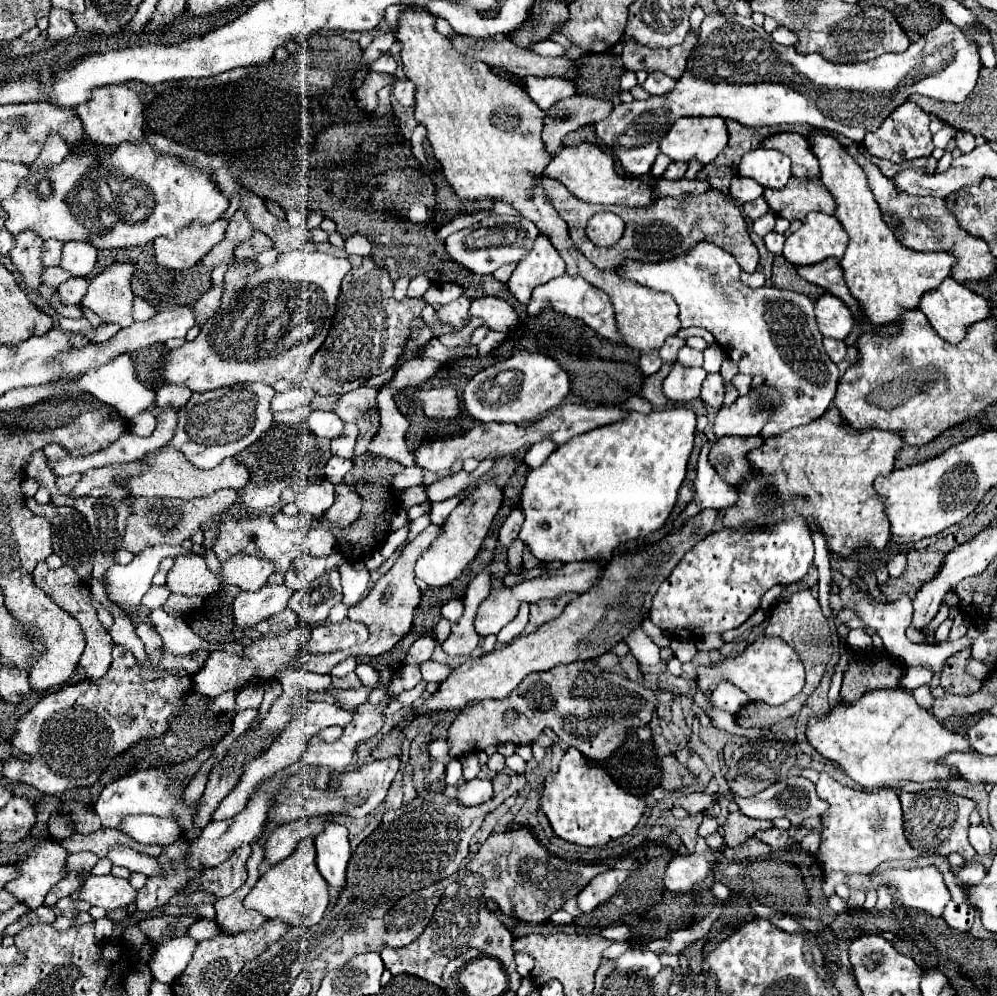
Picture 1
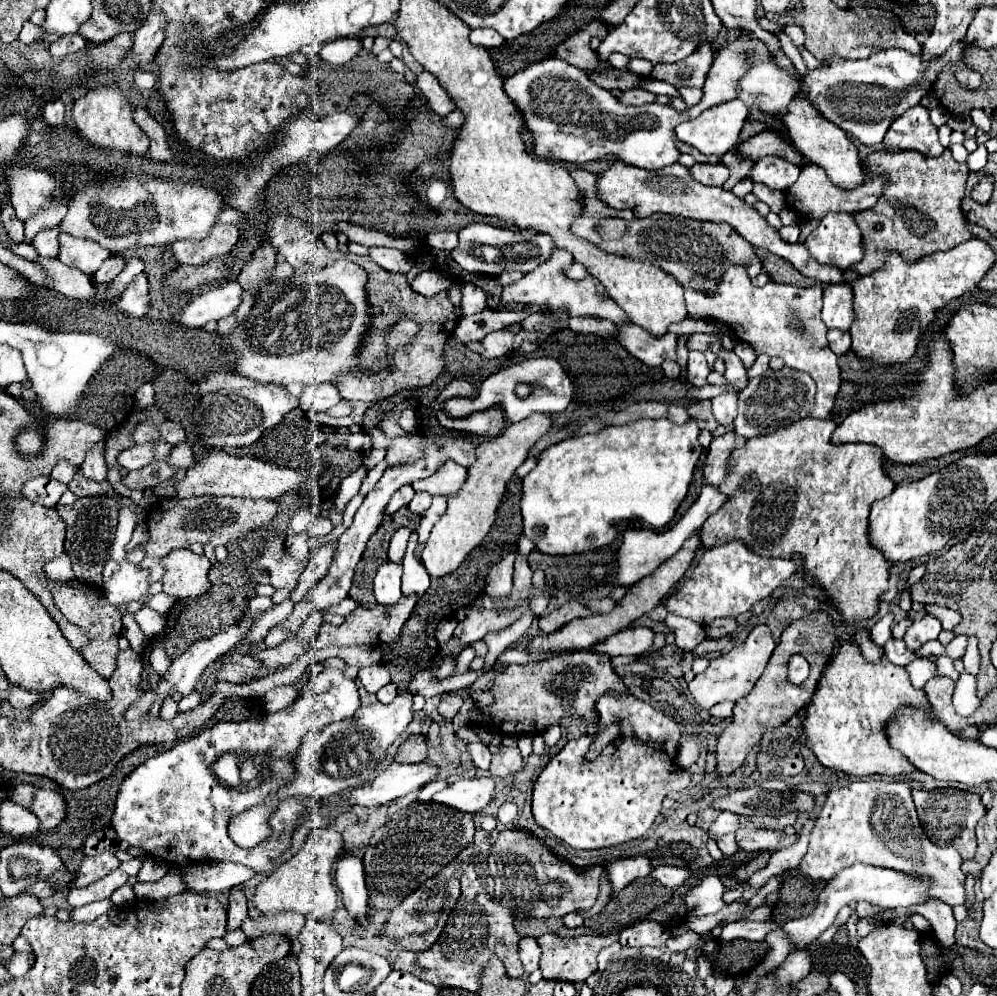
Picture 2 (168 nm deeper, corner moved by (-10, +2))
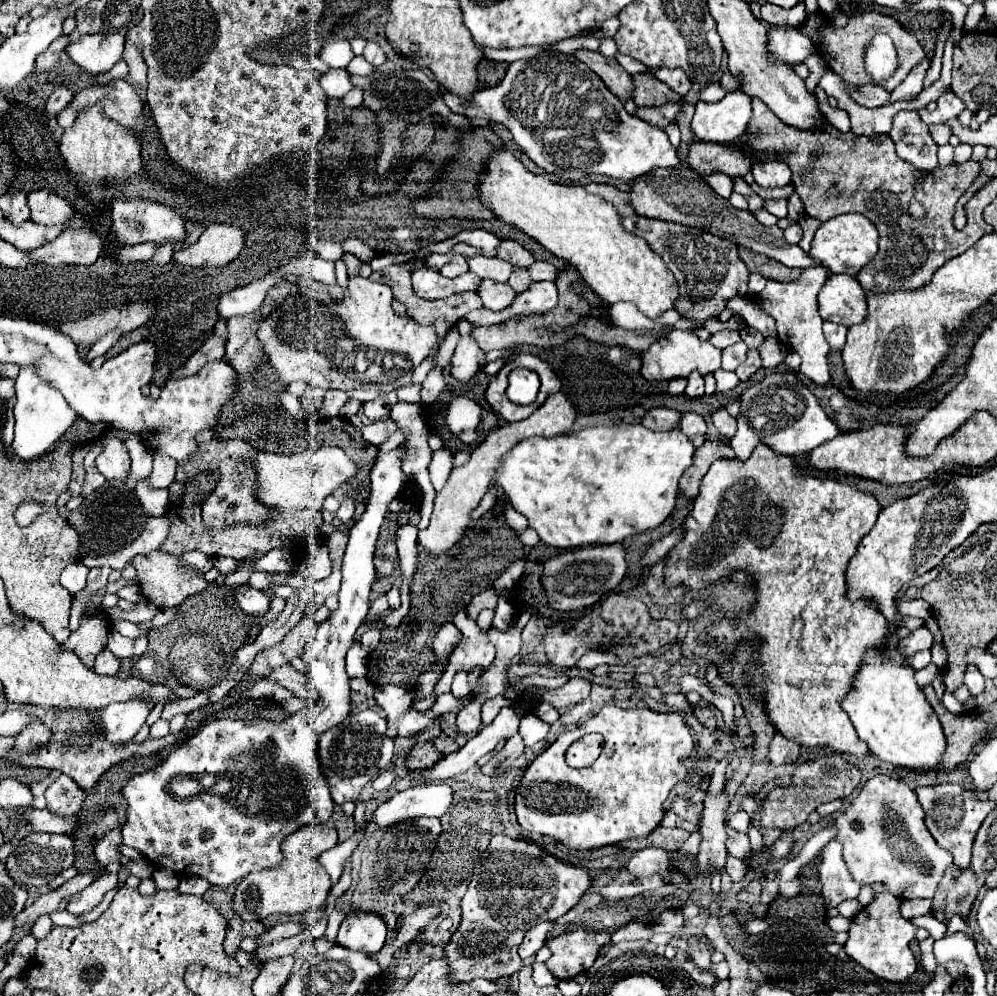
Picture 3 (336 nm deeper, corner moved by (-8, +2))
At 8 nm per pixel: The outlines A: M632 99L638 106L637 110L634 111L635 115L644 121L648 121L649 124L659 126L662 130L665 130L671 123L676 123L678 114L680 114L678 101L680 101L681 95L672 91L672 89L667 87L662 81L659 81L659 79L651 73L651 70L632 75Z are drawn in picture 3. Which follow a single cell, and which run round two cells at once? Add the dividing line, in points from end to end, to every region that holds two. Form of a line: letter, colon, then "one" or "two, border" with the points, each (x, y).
A: two, border (677, 103), (669, 101), (658, 106), (638, 106)

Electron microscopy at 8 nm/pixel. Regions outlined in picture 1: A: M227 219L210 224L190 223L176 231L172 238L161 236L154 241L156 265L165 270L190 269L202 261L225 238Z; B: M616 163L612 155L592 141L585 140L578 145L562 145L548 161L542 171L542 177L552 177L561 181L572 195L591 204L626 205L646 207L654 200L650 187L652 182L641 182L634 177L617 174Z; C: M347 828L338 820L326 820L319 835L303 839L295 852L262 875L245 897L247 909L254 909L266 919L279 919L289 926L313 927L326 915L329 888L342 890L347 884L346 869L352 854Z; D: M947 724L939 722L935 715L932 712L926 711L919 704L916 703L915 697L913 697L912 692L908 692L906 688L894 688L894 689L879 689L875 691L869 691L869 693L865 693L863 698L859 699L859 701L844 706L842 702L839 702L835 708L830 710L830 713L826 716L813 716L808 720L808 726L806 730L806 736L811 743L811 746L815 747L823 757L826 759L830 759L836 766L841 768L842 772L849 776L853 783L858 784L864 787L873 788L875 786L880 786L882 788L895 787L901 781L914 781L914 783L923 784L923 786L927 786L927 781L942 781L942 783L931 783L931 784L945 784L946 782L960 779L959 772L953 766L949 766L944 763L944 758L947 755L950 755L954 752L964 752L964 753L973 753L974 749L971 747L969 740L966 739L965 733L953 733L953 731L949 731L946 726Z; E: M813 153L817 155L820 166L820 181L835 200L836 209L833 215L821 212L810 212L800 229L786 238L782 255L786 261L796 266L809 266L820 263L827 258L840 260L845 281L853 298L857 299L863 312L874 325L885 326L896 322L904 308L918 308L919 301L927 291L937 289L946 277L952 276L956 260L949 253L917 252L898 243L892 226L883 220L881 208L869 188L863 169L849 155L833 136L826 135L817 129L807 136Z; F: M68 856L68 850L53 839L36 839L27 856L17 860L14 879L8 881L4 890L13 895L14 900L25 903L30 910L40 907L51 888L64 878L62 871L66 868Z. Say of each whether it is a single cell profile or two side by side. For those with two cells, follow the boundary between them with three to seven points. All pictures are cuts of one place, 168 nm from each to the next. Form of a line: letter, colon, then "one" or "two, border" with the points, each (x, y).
A: one
B: one
C: two, border (315, 838), (315, 863), (320, 875), (330, 886)
D: one
E: two, border (834, 213), (847, 236), (844, 254), (839, 259)
F: one

